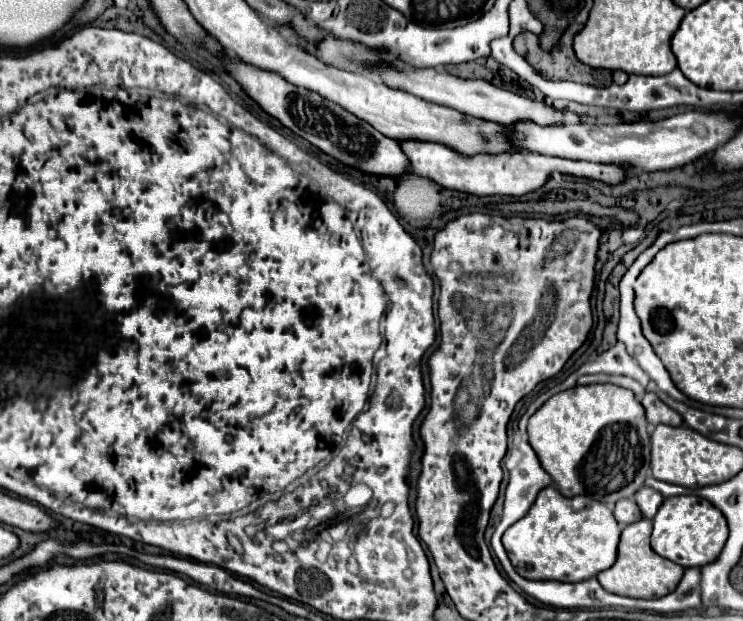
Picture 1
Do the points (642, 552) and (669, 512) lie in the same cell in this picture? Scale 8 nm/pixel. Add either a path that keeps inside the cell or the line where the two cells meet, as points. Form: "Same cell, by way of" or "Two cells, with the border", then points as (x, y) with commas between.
Two cells, with the border (652, 520), (651, 548), (659, 556), (671, 560), (671, 562), (682, 566), (684, 569)

